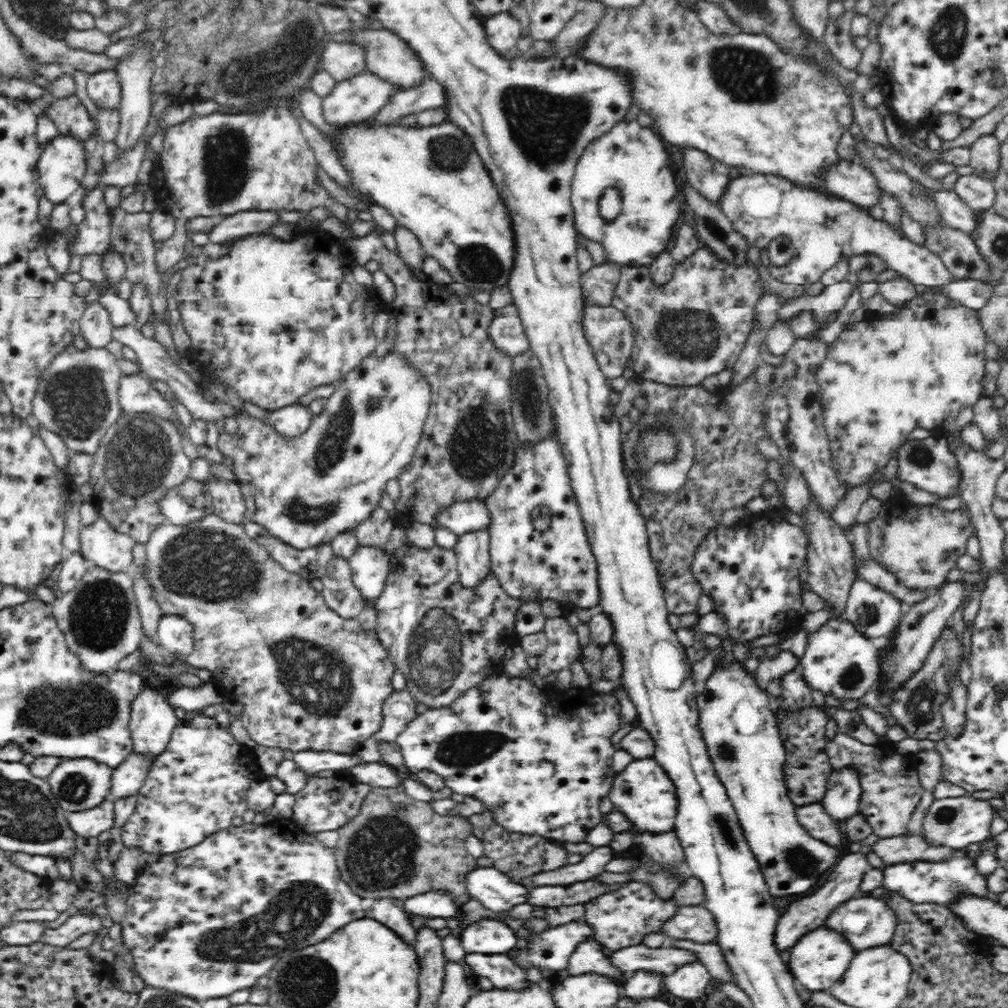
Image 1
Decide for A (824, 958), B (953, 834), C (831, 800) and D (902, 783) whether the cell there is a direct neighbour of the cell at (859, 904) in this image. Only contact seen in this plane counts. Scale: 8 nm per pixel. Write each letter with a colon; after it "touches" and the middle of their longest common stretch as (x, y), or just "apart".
A: touches (842, 935)
B: apart
C: apart
D: apart

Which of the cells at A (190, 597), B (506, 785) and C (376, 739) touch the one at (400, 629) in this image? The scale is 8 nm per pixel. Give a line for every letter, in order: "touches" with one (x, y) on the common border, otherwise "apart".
A: touches (386, 648)
B: touches (465, 692)
C: touches (411, 695)

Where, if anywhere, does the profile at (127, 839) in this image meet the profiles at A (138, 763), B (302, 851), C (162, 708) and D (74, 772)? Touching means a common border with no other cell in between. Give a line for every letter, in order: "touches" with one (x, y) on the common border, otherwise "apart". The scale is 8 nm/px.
A: touches (146, 776)
B: touches (198, 843)
C: touches (168, 740)
D: apart

